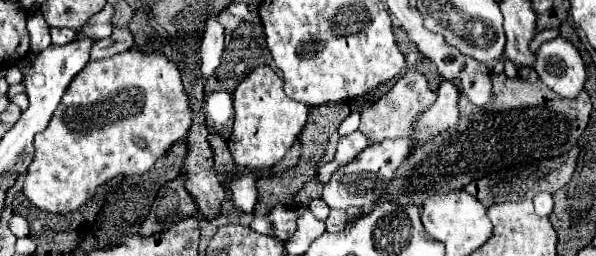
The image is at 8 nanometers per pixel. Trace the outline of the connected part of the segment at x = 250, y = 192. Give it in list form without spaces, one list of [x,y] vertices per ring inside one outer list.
[[[244,173],[236,181],[232,181],[232,195],[230,199],[240,211],[252,213],[256,205],[256,177],[254,173]]]

